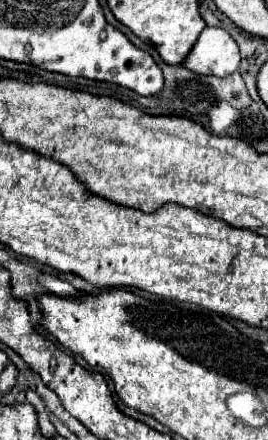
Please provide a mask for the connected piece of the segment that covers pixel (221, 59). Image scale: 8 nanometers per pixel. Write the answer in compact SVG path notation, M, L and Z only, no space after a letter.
M205 26L183 60L183 66L195 74L213 74L223 78L239 68L239 60L239 46L229 32L219 26Z

